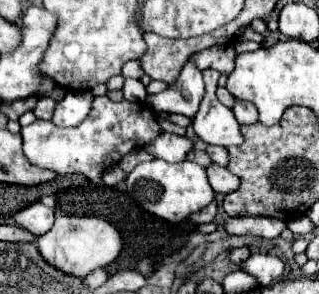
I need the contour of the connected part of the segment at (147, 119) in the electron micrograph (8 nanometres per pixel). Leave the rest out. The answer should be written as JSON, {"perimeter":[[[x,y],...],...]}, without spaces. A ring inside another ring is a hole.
{"perimeter":[[[97,96],[93,100],[89,116],[75,128],[59,128],[53,122],[45,122],[45,120],[37,120],[37,122],[21,128],[23,150],[25,150],[25,156],[29,158],[31,164],[35,164],[39,168],[55,170],[57,174],[83,174],[91,182],[101,182],[103,170],[107,170],[109,166],[117,164],[127,152],[131,152],[135,148],[141,148],[141,146],[147,146],[161,132],[163,130],[157,124],[157,120],[153,116],[153,108],[149,104],[145,104],[145,102],[129,102],[129,100],[111,102],[107,96]]]}

